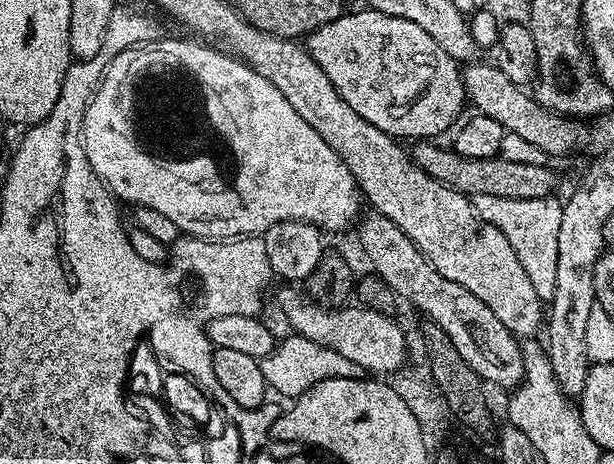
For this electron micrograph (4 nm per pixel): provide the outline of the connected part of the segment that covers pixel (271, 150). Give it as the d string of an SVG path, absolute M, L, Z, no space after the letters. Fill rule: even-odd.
M155 39L128 51L120 51L120 55L116 55L116 59L112 59L112 63L104 71L102 82L95 89L94 98L88 103L86 114L82 117L82 145L86 148L88 163L92 163L98 178L119 202L131 201L131 206L143 205L160 211L172 219L172 223L176 223L183 234L207 239L237 239L261 235L268 227L272 227L272 223L281 221L307 221L323 231L329 231L346 229L359 220L360 190L354 182L352 171L348 171L344 159L340 159L340 155L336 155L336 151L332 151L332 147L328 147L328 143L324 143L324 139L320 139L320 135L316 135L316 131L312 131L312 127L308 127L308 123L304 123L304 119L296 115L292 103L288 103L288 99L284 99L284 95L280 95L280 91L276 91L276 87L272 87L272 83L268 83L264 75L221 48L209 49L208 46L201 45L206 44L201 40L166 40Z

